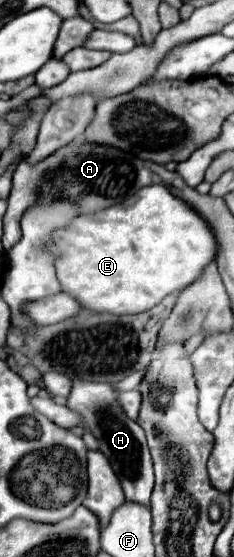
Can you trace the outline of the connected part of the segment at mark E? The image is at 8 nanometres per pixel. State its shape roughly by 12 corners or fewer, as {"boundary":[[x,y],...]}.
{"boundary":[[164,184],[52,232],[62,292],[138,314],[214,260]]}

